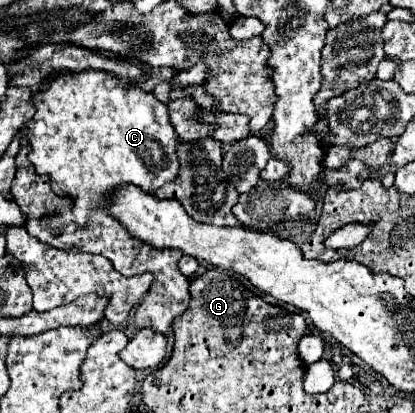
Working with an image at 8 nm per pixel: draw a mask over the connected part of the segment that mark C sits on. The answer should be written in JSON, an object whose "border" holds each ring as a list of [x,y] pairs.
{"border":[[[101,69],[51,71],[45,81],[47,89],[33,93],[35,115],[27,123],[27,139],[31,143],[29,161],[39,175],[47,173],[51,177],[51,187],[55,193],[75,199],[73,213],[77,225],[85,225],[87,217],[101,207],[99,201],[103,195],[115,189],[119,183],[133,183],[151,193],[157,187],[173,181],[179,169],[175,155],[177,133],[169,121],[167,105],[155,99],[153,93],[129,85],[115,73]]]}

